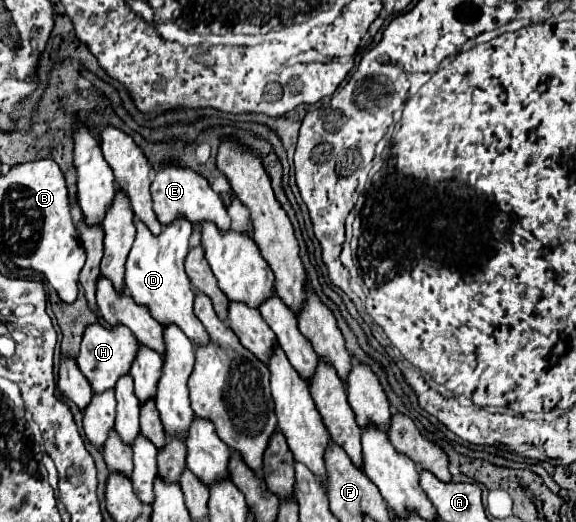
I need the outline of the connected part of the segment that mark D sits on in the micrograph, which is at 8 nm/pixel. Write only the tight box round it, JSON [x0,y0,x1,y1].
[125,216,207,344]

